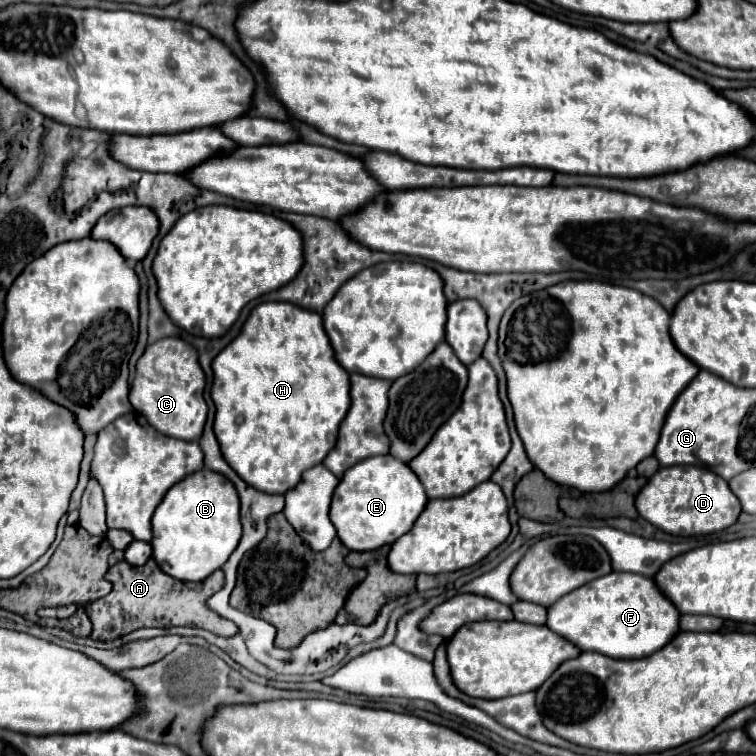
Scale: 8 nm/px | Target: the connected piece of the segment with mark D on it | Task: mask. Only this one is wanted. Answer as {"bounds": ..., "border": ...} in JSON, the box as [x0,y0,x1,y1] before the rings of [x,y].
{"bounds":[635,465,741,537],"border":[[[697,465],[661,467],[639,491],[635,507],[639,515],[657,529],[683,537],[723,531],[733,525],[741,513],[739,499],[733,495],[727,481],[713,471]]]}

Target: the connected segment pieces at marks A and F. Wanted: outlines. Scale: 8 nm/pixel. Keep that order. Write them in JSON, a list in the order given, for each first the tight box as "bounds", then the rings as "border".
[{"bounds":[85,559,239,641],"border":[[[149,559],[143,567],[133,567],[127,561],[119,561],[107,571],[107,579],[113,583],[113,591],[85,605],[85,611],[93,625],[91,637],[95,641],[113,641],[141,627],[173,627],[173,625],[201,627],[221,637],[233,637],[239,633],[239,627],[235,623],[219,617],[215,611],[207,607],[207,599],[225,585],[225,573],[221,569],[213,571],[205,581],[189,583],[173,579],[171,575],[163,573],[155,563],[155,559]]]},{"bounds":[547,571,681,659],"border":[[[617,571],[567,593],[547,611],[547,627],[575,643],[581,651],[599,651],[601,655],[627,659],[647,657],[665,647],[677,635],[681,617],[651,577]]]}]

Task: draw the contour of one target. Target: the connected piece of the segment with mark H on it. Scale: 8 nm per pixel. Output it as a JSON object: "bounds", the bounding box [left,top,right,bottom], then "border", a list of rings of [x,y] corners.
{"bounds":[211,302,351,493],"border":[[[288,302],[261,303],[251,311],[239,337],[215,357],[213,373],[211,399],[217,407],[213,427],[223,457],[235,473],[257,491],[287,493],[299,483],[305,469],[319,465],[335,447],[339,423],[351,405],[351,381],[349,373],[335,359],[319,313]]]}

